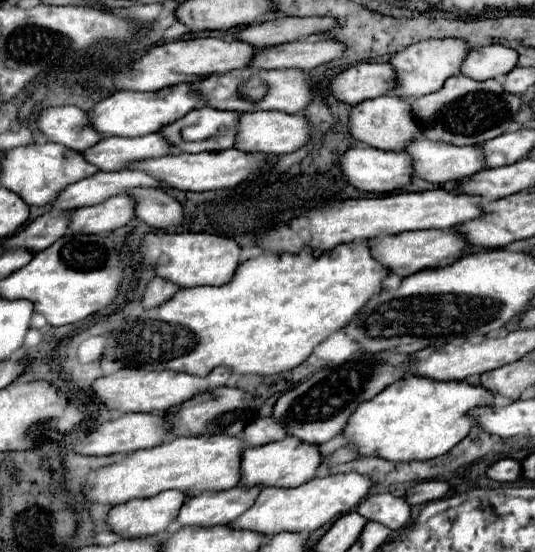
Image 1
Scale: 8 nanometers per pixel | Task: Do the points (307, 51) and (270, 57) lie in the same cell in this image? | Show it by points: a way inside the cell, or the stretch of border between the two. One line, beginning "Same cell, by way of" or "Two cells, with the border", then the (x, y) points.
Same cell, by way of (290, 54)

